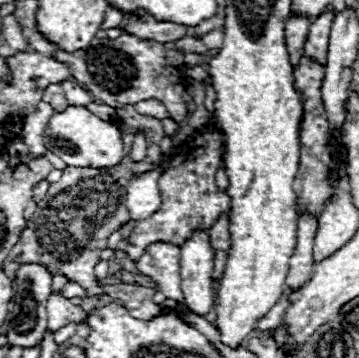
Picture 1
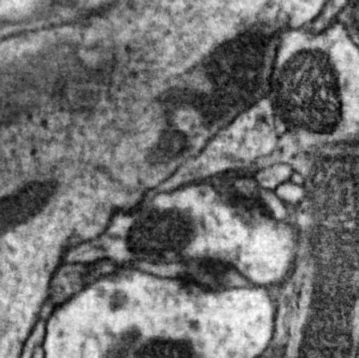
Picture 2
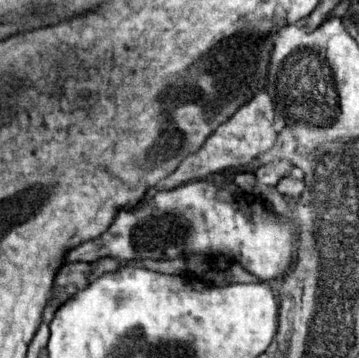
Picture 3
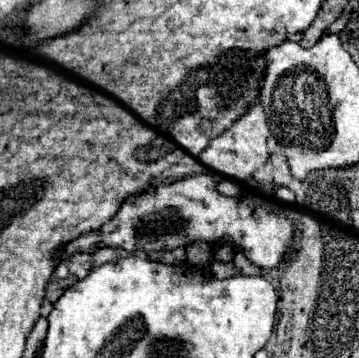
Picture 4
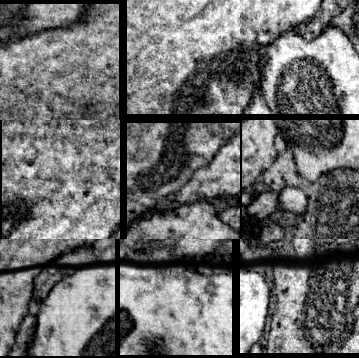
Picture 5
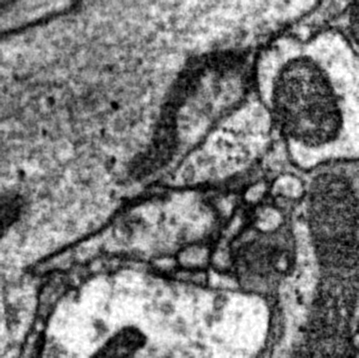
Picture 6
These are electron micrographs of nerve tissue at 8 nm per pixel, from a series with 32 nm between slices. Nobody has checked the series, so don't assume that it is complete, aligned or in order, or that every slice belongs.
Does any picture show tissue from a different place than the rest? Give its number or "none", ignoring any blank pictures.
1

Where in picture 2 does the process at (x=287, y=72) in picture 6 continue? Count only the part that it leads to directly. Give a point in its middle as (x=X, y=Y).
(x=322, y=86)

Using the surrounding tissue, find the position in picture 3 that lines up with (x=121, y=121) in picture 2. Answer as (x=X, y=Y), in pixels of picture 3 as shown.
(x=121, y=120)

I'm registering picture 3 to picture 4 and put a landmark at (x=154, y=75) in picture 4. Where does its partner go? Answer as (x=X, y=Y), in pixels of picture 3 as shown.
(x=156, y=64)

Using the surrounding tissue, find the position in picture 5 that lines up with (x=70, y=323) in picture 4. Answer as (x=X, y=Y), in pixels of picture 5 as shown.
(x=59, y=318)

